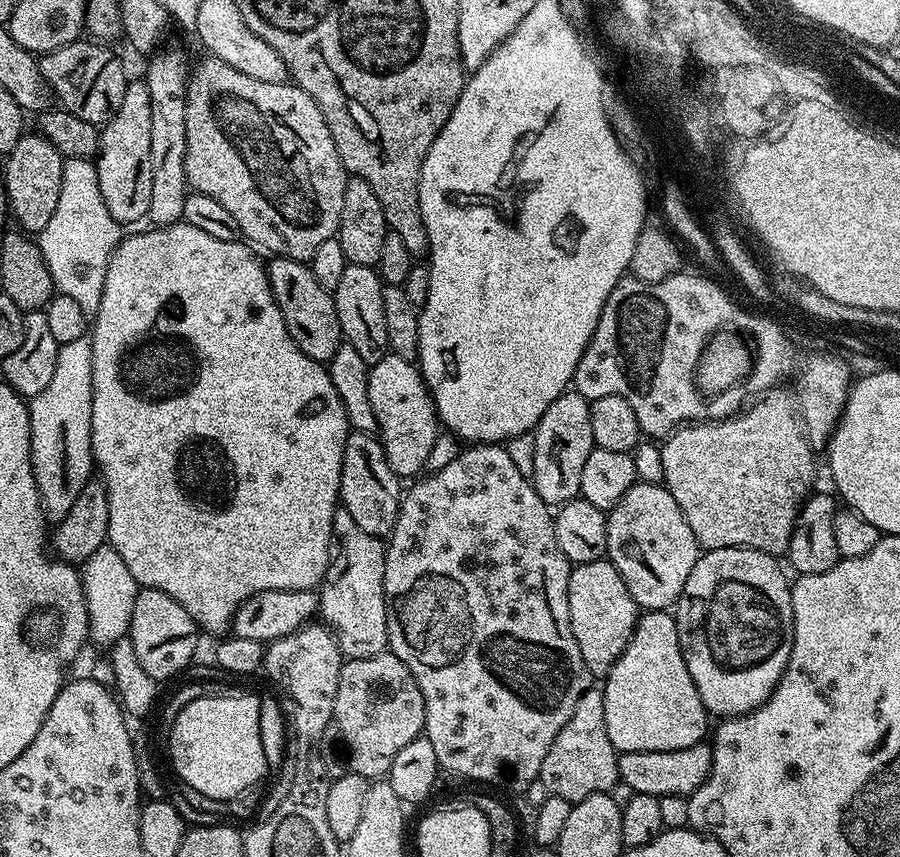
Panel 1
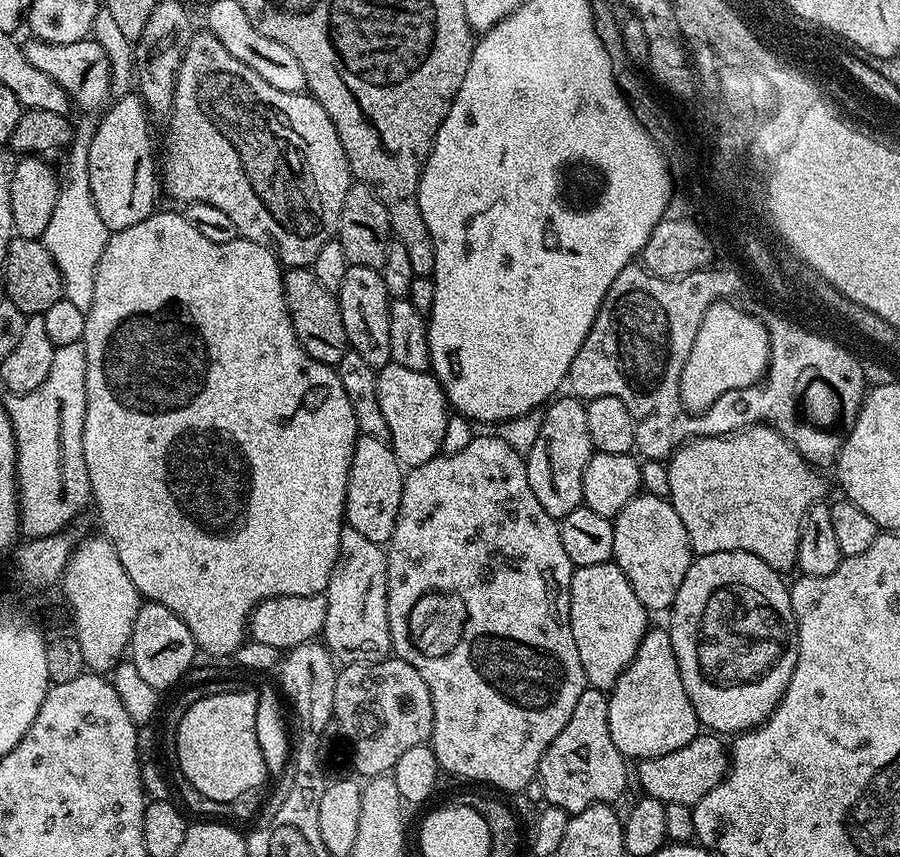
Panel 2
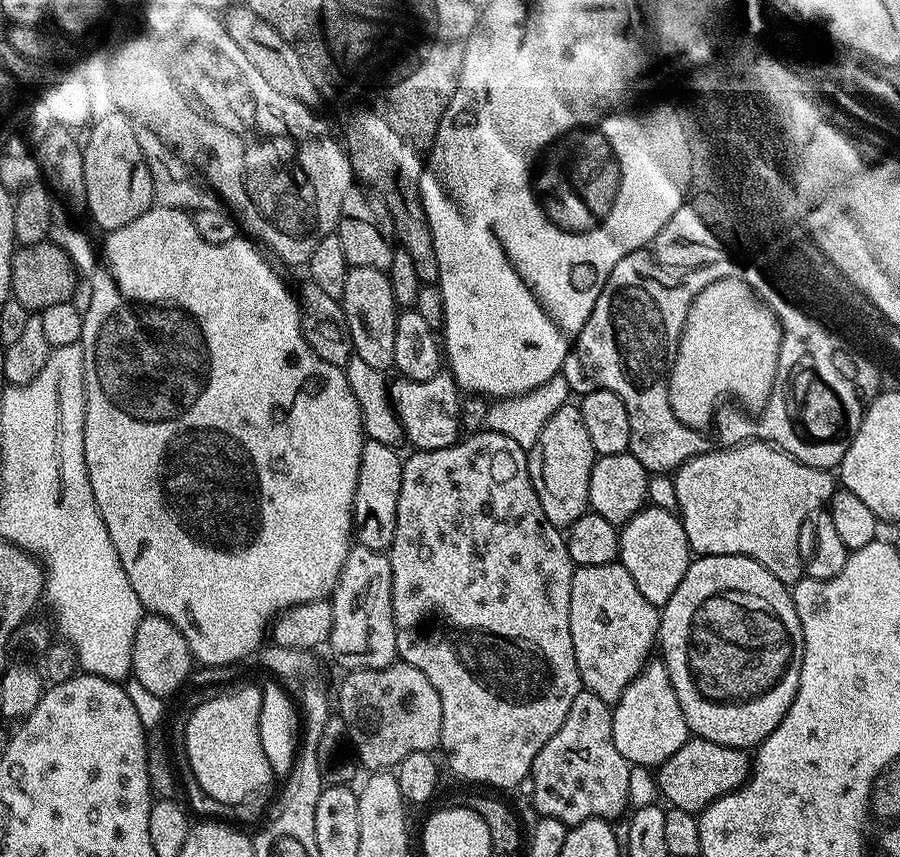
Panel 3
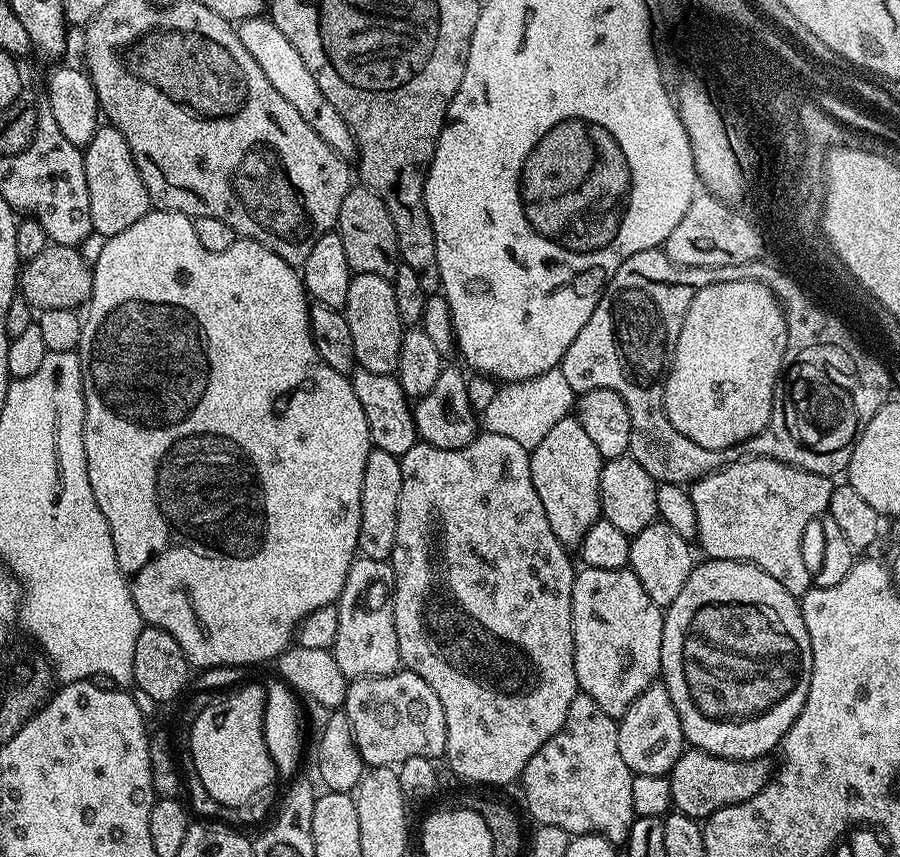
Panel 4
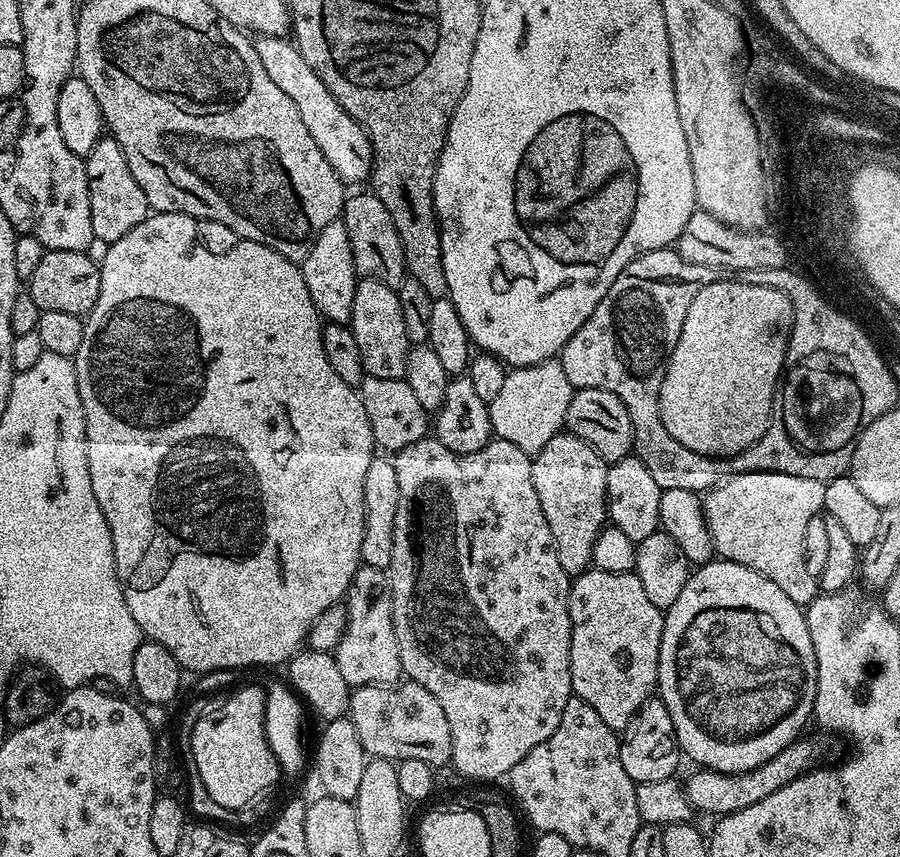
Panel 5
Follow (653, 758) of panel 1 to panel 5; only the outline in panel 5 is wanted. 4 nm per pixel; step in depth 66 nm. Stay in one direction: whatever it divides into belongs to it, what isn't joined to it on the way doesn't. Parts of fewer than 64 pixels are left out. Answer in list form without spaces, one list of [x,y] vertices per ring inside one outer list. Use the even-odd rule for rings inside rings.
[[[805,735],[790,746],[786,746],[786,750],[782,750],[782,754],[778,754],[770,762],[764,762],[762,766],[749,772],[726,774],[700,768],[688,781],[683,781],[684,794],[697,813],[705,812],[706,815],[712,816],[711,818],[728,816],[732,812],[746,810],[746,806],[754,806],[754,802],[762,802],[762,798],[770,798],[774,790],[782,790],[782,786],[794,782],[794,778],[805,776],[812,769],[827,765],[837,759],[835,756],[840,752],[839,746],[835,744],[837,741],[831,735],[819,735]]]

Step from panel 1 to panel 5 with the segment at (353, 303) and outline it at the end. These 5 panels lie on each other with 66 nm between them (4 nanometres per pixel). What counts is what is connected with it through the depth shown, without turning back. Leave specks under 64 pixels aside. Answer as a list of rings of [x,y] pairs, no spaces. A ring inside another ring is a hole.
[[[357,279],[350,327],[358,342],[362,366],[367,375],[374,378],[404,379],[410,341],[406,334],[406,322],[402,319],[402,302],[398,302],[397,289],[382,282]]]

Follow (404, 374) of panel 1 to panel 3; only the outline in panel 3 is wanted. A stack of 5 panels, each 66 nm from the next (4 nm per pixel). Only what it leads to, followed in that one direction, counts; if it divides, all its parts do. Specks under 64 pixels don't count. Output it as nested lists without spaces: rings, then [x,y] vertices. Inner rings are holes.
[[[442,370],[434,378],[426,378],[426,382],[414,382],[403,378],[393,379],[390,384],[392,393],[392,405],[404,427],[407,443],[412,443],[413,449],[429,452],[430,450],[442,450],[446,446],[456,443],[462,436],[462,393],[457,386],[451,372]]]

